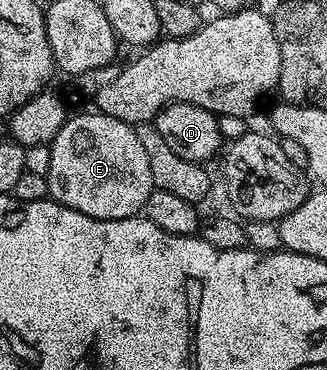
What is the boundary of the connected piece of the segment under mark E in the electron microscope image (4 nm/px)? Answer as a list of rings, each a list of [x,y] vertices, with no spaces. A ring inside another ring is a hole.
[[[99,112],[71,115],[49,148],[49,197],[87,217],[117,220],[139,215],[146,199],[155,191],[150,161],[136,128],[109,115]]]

